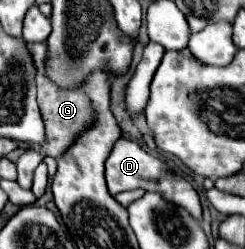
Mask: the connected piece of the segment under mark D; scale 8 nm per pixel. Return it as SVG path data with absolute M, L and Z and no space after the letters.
M119 138L115 142L115 146L105 162L105 178L107 178L107 188L109 188L111 196L125 192L125 190L135 190L135 188L143 188L145 192L159 192L159 194L163 194L163 198L167 202L171 202L179 208L185 208L197 222L203 220L203 210L201 210L201 202L199 202L195 188L183 176L173 174L165 162L147 154L139 144L131 142L127 138Z

